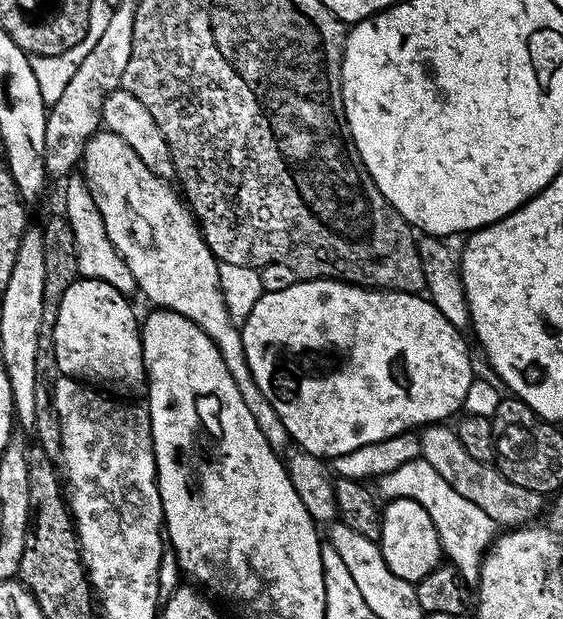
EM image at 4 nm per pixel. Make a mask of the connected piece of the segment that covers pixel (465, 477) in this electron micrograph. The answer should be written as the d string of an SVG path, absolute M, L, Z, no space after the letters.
M429 424L419 431L421 442L420 458L423 465L427 469L438 472L438 476L442 476L442 480L446 480L446 484L450 484L450 488L454 488L454 492L466 496L466 500L470 500L470 504L478 504L478 508L482 508L482 512L486 512L486 516L490 516L490 520L496 522L500 528L519 528L529 525L540 513L545 513L546 498L545 495L538 492L530 492L530 488L522 488L519 484L514 484L510 480L506 480L506 476L502 476L502 472L492 462L483 462L482 460L474 460L474 456L470 456L470 452L466 452L466 448L462 448L462 440L458 440L455 429L448 424Z

